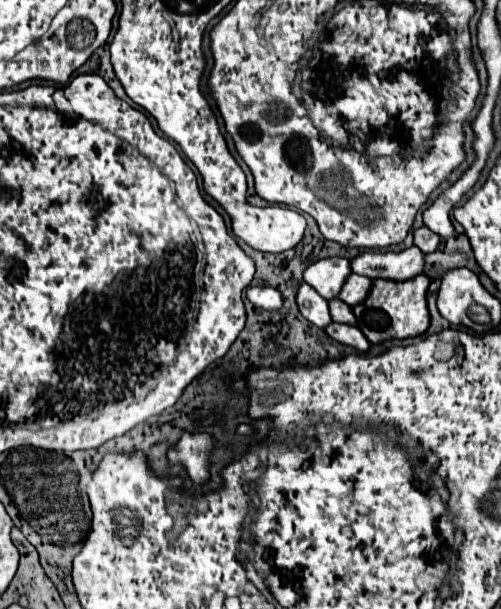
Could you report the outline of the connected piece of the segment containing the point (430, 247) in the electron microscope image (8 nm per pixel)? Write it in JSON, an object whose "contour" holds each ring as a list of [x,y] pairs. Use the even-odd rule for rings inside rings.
{"contour":[[[422,226],[422,228],[414,230],[414,246],[418,246],[424,254],[426,252],[434,252],[436,246],[438,246],[438,242],[440,242],[440,236],[434,234],[430,228]]]}

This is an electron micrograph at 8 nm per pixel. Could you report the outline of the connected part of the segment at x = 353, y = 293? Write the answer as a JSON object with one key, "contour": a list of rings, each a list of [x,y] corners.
{"contour":[[[350,274],[338,294],[338,298],[342,302],[346,302],[348,306],[356,306],[358,302],[362,302],[362,298],[366,298],[368,294],[368,288],[370,288],[372,280],[368,280],[366,276],[360,276],[360,274]]]}

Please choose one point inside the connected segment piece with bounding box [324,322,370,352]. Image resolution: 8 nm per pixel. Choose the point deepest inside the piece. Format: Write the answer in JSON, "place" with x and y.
{"place":[344,333]}

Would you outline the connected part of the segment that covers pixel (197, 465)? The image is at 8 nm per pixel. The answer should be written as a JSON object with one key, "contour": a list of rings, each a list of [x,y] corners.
{"contour":[[[206,432],[196,434],[182,434],[180,442],[168,452],[170,462],[180,462],[188,478],[192,478],[196,484],[202,484],[208,480],[208,458],[212,454],[212,438]]]}

